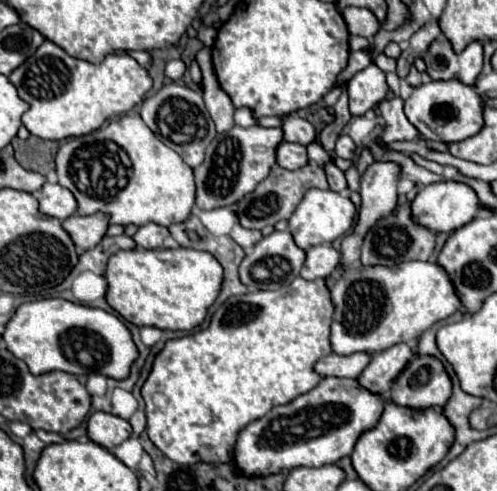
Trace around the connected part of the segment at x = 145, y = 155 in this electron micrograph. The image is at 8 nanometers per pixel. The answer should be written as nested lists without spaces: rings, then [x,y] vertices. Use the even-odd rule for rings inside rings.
[[[139,114],[121,116],[91,134],[85,134],[79,138],[69,138],[59,148],[55,162],[57,162],[59,184],[75,196],[75,200],[79,202],[79,214],[107,212],[111,216],[111,224],[145,226],[149,222],[155,222],[161,226],[169,226],[175,222],[185,222],[195,204],[193,170],[181,160],[181,156],[175,150],[165,146],[145,126],[145,122],[139,118]]]

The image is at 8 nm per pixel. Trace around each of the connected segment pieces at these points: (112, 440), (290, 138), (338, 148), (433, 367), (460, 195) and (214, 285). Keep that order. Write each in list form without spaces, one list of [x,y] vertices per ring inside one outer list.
[[[93,412],[87,422],[89,438],[105,448],[113,448],[131,436],[131,424],[109,412]]]
[[[289,114],[283,118],[283,132],[287,142],[295,142],[301,146],[309,146],[317,138],[315,128],[307,120],[299,118],[297,114]]]
[[[345,134],[339,136],[339,140],[335,144],[335,154],[339,158],[353,158],[355,156],[355,144],[353,144],[353,140],[349,136],[345,136]]]
[[[415,356],[391,388],[391,400],[409,408],[441,408],[451,396],[451,378],[433,356]]]
[[[435,182],[419,190],[417,198],[411,202],[411,208],[413,208],[413,218],[417,224],[433,232],[453,232],[465,226],[467,222],[471,222],[477,216],[477,210],[481,208],[481,204],[475,190],[471,190],[463,182]]]
[[[133,248],[115,252],[109,258],[105,276],[109,280],[107,302],[125,320],[161,330],[191,330],[205,320],[209,306],[217,300],[223,268],[217,258],[205,250]]]

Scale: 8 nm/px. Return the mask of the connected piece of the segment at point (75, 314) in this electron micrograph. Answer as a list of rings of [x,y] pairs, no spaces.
[[[63,298],[21,304],[5,326],[3,340],[7,350],[29,366],[31,374],[61,370],[81,376],[97,372],[115,380],[125,380],[131,364],[139,356],[129,328],[117,316]]]

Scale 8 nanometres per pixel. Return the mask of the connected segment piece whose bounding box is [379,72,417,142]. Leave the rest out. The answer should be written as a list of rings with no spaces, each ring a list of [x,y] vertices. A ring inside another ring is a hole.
[[[395,72],[387,74],[387,84],[393,90],[393,100],[379,102],[379,114],[383,122],[383,142],[395,142],[395,140],[413,140],[417,130],[407,120],[403,112],[403,100],[399,96],[399,76]]]

